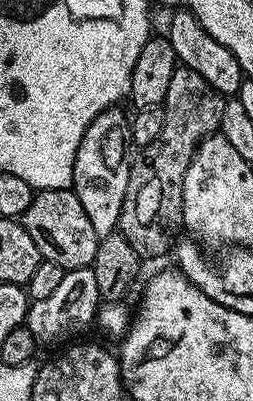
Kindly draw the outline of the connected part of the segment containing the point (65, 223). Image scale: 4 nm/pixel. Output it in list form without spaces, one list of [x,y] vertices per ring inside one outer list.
[[[38,189],[33,195],[30,207],[20,216],[19,221],[27,236],[35,240],[35,248],[39,248],[44,261],[59,264],[66,271],[92,267],[99,239],[83,210],[83,202],[77,199],[72,189]]]

